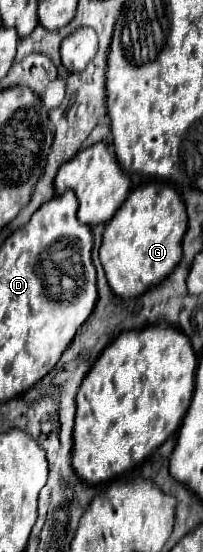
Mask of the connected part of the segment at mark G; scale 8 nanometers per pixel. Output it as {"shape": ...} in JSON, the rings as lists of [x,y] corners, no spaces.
{"shape":[[[155,181],[133,189],[103,231],[99,259],[111,291],[119,297],[133,297],[143,293],[145,287],[165,279],[181,261],[181,241],[185,231],[185,205],[171,185]]]}

